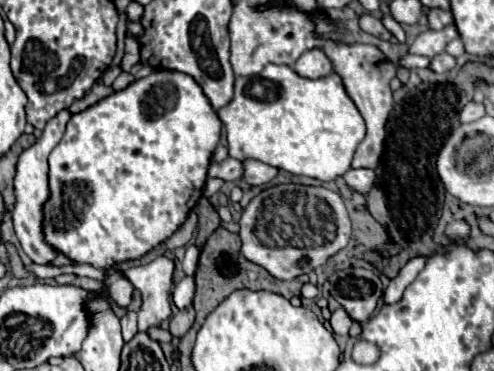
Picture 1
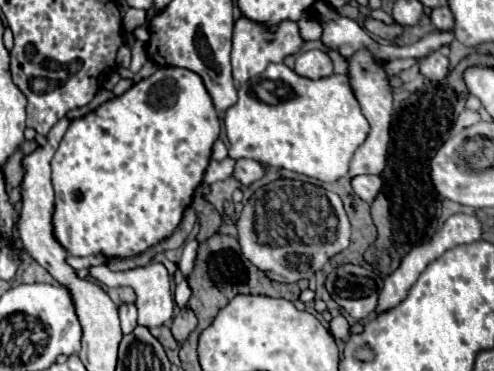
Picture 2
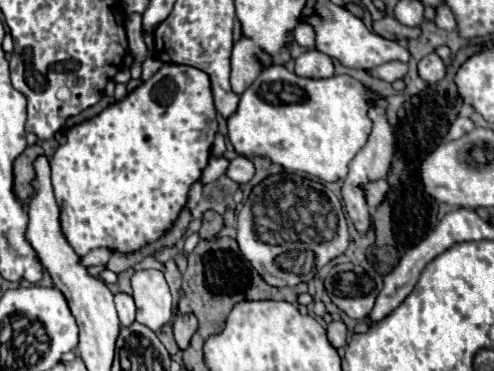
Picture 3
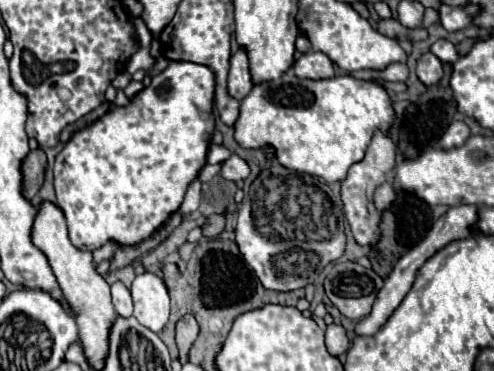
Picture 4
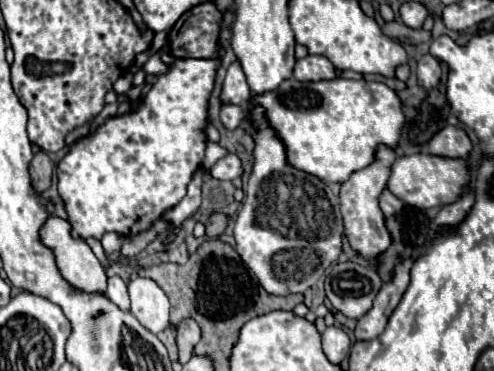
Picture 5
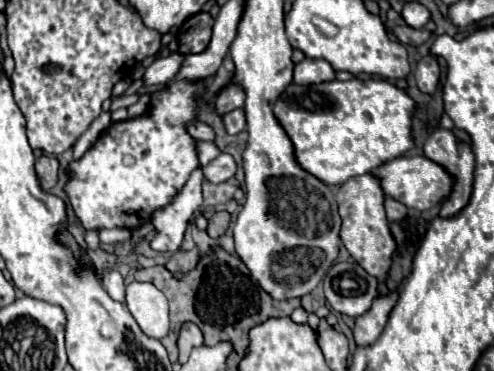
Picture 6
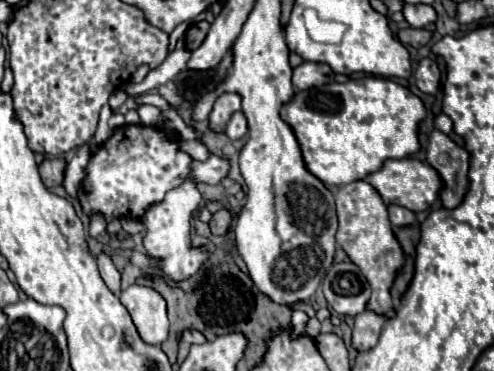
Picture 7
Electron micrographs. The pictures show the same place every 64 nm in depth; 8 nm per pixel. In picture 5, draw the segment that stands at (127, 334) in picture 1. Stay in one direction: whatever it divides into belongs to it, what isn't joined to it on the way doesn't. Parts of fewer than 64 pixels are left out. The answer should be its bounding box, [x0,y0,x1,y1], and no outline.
[108,276,130,312]

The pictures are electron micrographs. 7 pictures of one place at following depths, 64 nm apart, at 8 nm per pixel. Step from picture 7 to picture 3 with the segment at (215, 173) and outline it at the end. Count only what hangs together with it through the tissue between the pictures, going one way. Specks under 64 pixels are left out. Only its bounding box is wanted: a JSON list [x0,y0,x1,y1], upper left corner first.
[226,156,256,184]

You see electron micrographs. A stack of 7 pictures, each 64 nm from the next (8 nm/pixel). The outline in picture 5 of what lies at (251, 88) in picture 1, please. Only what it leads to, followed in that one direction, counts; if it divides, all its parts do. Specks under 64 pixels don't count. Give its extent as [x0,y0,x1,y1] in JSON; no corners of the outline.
[244,78,404,182]

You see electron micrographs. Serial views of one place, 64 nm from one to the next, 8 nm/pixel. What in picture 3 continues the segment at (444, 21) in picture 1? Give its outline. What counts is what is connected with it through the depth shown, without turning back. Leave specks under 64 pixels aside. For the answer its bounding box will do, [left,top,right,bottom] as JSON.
[434,4,456,30]

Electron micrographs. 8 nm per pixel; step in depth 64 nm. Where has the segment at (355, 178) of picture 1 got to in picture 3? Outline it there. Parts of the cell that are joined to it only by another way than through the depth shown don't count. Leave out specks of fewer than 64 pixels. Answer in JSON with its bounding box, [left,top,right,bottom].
[360,180,388,212]

